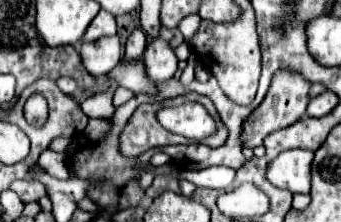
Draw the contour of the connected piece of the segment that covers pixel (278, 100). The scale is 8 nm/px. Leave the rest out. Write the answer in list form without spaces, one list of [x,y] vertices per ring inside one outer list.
[[[277,73],[277,77],[273,77],[273,85],[269,87],[269,93],[265,95],[265,101],[243,121],[241,135],[239,135],[241,145],[255,149],[255,147],[263,145],[265,137],[271,135],[273,131],[285,129],[285,127],[297,123],[307,111],[309,87],[311,85],[307,85],[307,81],[303,77],[297,77],[297,73]]]

